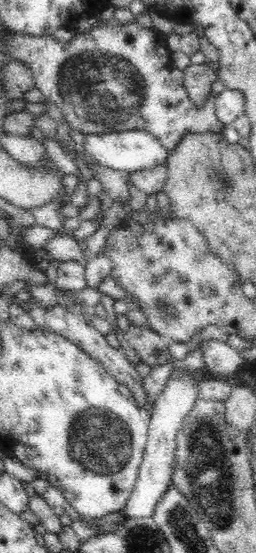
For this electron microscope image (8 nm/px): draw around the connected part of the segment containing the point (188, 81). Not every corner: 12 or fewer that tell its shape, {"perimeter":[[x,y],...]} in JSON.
{"perimeter":[[190,64],[181,77],[185,90],[201,101],[212,91],[217,67]]}

